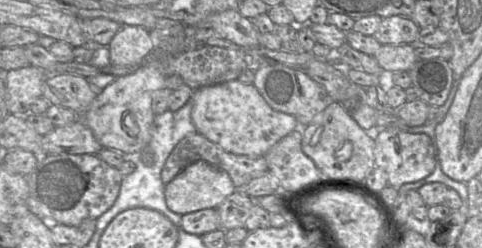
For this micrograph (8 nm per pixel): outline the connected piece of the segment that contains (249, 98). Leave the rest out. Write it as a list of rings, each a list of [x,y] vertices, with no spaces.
[[[238,79],[194,90],[191,100],[193,101],[191,119],[197,132],[232,154],[248,157],[265,156],[282,138],[300,129],[299,123],[292,115],[274,110],[253,84],[244,84]]]

